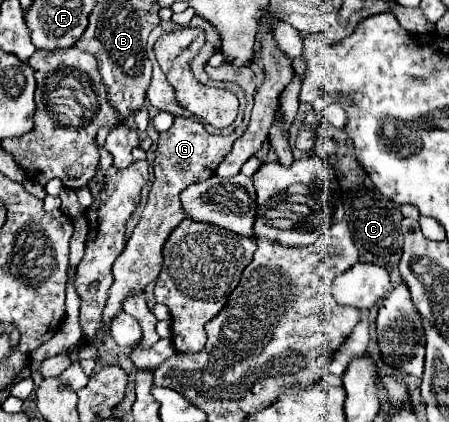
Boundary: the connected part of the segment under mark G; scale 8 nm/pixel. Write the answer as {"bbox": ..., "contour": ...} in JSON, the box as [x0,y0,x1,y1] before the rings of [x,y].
{"bbox":[97,63,255,341],"contour":[[[223,63],[221,67],[205,67],[207,75],[214,81],[229,81],[239,83],[243,89],[247,89],[247,109],[245,109],[245,119],[243,123],[231,133],[231,135],[211,135],[203,129],[203,125],[195,125],[195,121],[189,121],[185,117],[175,117],[175,123],[169,131],[159,135],[159,143],[155,149],[155,183],[149,191],[149,201],[141,213],[141,219],[125,247],[125,251],[119,255],[119,259],[113,265],[113,275],[115,281],[111,285],[109,291],[109,303],[105,307],[103,313],[103,325],[97,331],[97,339],[103,341],[103,331],[105,325],[111,323],[111,319],[121,311],[123,299],[133,293],[133,291],[141,291],[145,289],[147,283],[151,283],[163,265],[163,243],[167,241],[167,237],[171,235],[171,229],[175,229],[187,215],[183,213],[181,201],[179,201],[179,193],[183,189],[187,189],[189,185],[207,179],[215,173],[217,165],[225,159],[225,155],[231,151],[231,145],[237,137],[243,135],[243,131],[247,129],[249,123],[249,111],[253,107],[253,93],[255,93],[255,73],[249,67],[235,67],[235,65],[227,65]]]}

